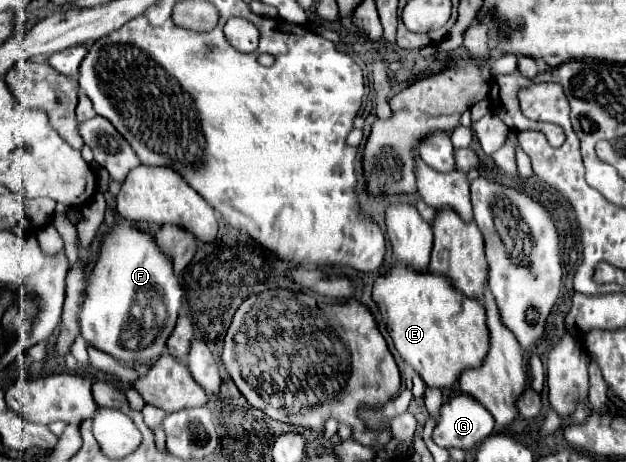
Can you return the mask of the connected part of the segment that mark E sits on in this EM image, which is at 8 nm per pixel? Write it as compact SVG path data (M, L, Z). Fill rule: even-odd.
M392 265L374 281L372 299L382 313L396 351L428 387L452 387L464 369L482 363L488 351L486 311L478 299L456 293L448 277Z

